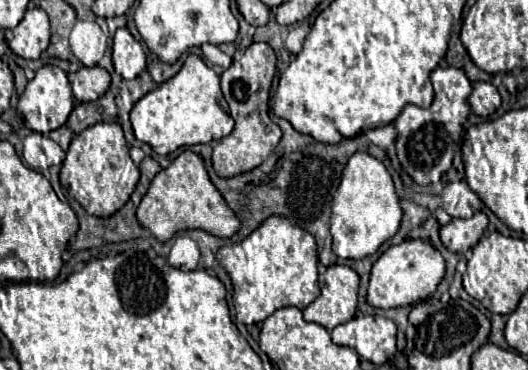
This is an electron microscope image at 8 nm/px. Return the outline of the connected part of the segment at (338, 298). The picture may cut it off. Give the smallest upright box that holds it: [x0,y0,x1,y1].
[303,266,359,330]

